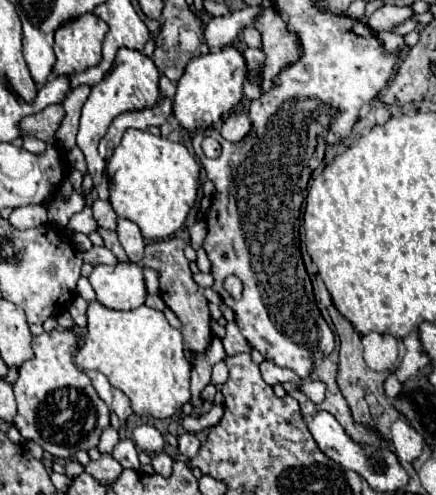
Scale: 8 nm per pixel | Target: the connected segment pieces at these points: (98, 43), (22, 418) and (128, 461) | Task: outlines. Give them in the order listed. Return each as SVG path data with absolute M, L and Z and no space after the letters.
M84 13L56 29L54 75L74 75L102 59L102 39L108 25L94 13Z
M74 329L50 331L32 339L34 359L20 367L20 377L14 383L18 413L14 427L26 441L38 443L44 451L58 459L70 459L76 451L98 445L100 431L110 423L108 405L98 397L92 381L74 365L78 351L78 335Z
M124 439L116 445L116 449L112 451L112 457L124 467L124 469L134 469L138 471L140 469L140 463L138 463L138 453L136 453L136 447L132 441Z

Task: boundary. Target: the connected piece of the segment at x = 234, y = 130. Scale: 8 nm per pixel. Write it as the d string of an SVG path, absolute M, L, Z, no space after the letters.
M230 113L222 125L222 137L226 141L238 143L250 131L250 119L244 113Z

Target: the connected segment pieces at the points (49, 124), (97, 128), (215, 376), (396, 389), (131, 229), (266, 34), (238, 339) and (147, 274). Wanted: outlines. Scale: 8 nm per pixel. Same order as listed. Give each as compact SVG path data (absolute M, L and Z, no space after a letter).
M48 105L44 111L24 117L20 121L20 129L22 129L22 135L32 135L44 143L52 143L62 119L64 119L64 107Z
M120 47L108 75L104 75L104 79L98 85L92 87L92 93L90 93L88 101L84 103L84 107L82 107L82 119L80 119L80 129L78 129L78 147L82 149L82 153L86 157L86 163L88 163L88 173L84 175L84 181L82 181L84 185L80 187L82 197L86 197L92 189L96 189L100 185L102 177L104 177L106 161L98 153L98 141L108 131L112 119L116 115L124 113L124 111L154 107L158 103L158 97L160 97L158 79L160 79L160 71L152 63L150 57L146 57L140 51Z
M220 361L220 363L216 363L214 369L212 369L212 385L220 387L220 385L226 383L226 379L228 379L228 367L226 367L224 361Z
M390 373L390 375L386 377L386 381L384 381L384 393L386 393L390 399L394 399L394 397L400 395L400 391L402 391L402 383L396 379L394 373Z
M118 219L118 229L116 229L116 233L118 233L118 239L120 239L120 243L122 243L128 259L134 261L134 263L138 263L138 261L142 259L144 247L146 247L144 237L142 237L138 225L134 225L134 223L128 221L128 219Z
M262 7L262 15L256 17L254 27L260 31L266 53L266 67L264 67L264 83L262 91L268 91L274 83L272 79L290 63L298 61L302 49L296 41L296 35L286 29L286 21L272 7Z
M230 321L230 323L226 325L226 337L222 339L222 343L224 343L224 349L226 349L228 355L242 352L250 353L252 349L234 321Z
M144 269L144 279L146 279L146 287L148 287L148 293L158 293L158 271L156 269Z

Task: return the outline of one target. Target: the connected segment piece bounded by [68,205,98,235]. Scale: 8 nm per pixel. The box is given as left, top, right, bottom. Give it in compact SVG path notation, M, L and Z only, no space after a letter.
M86 205L82 213L72 215L68 227L70 227L72 231L76 231L76 233L88 233L88 235L90 235L92 231L98 229L98 223L96 223L96 219L92 217L92 209Z

